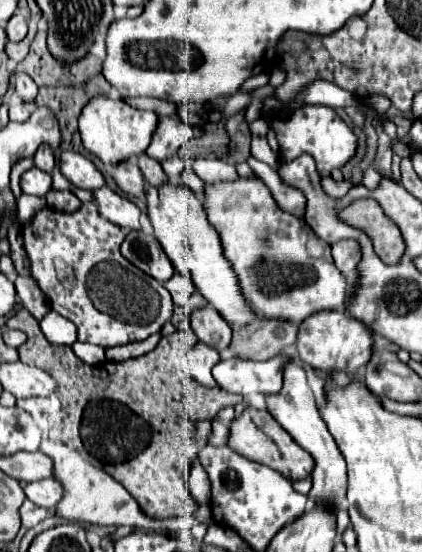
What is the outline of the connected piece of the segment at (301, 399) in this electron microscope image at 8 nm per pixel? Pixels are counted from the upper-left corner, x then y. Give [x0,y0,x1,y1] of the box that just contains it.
[265,359,347,509]

